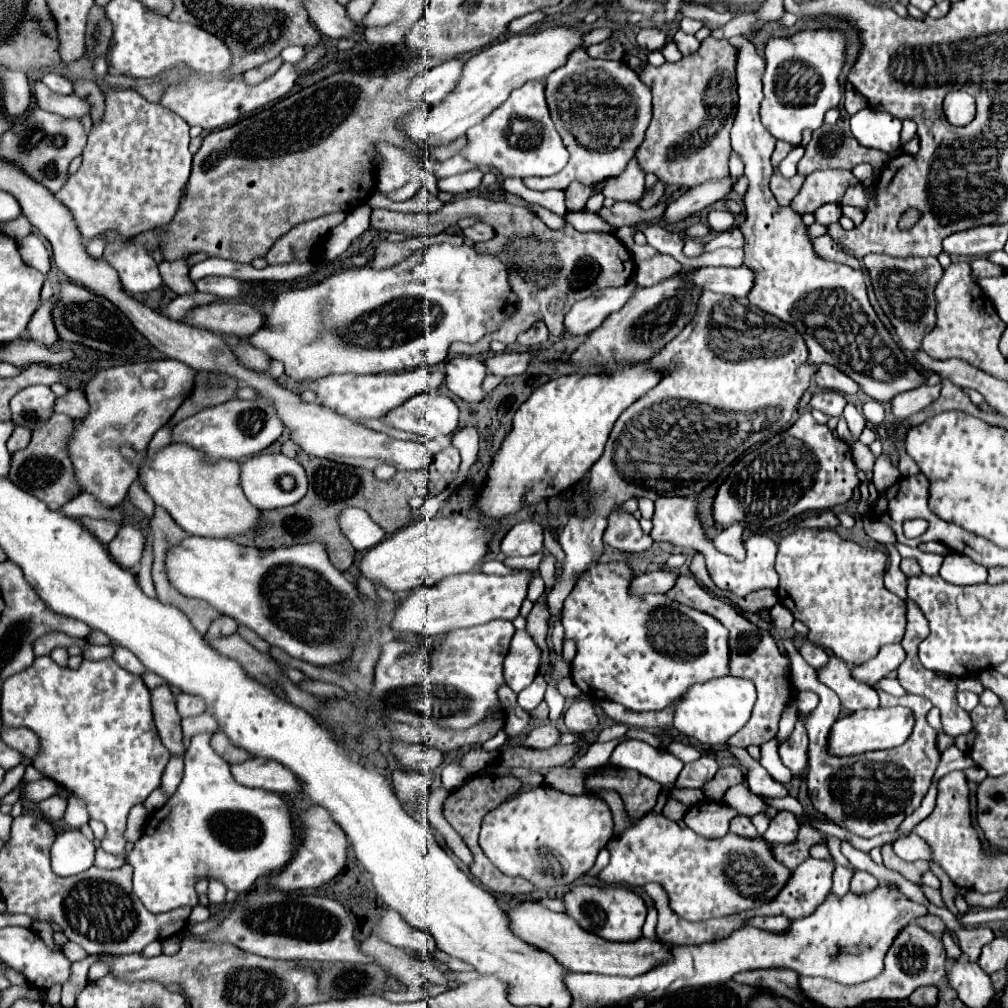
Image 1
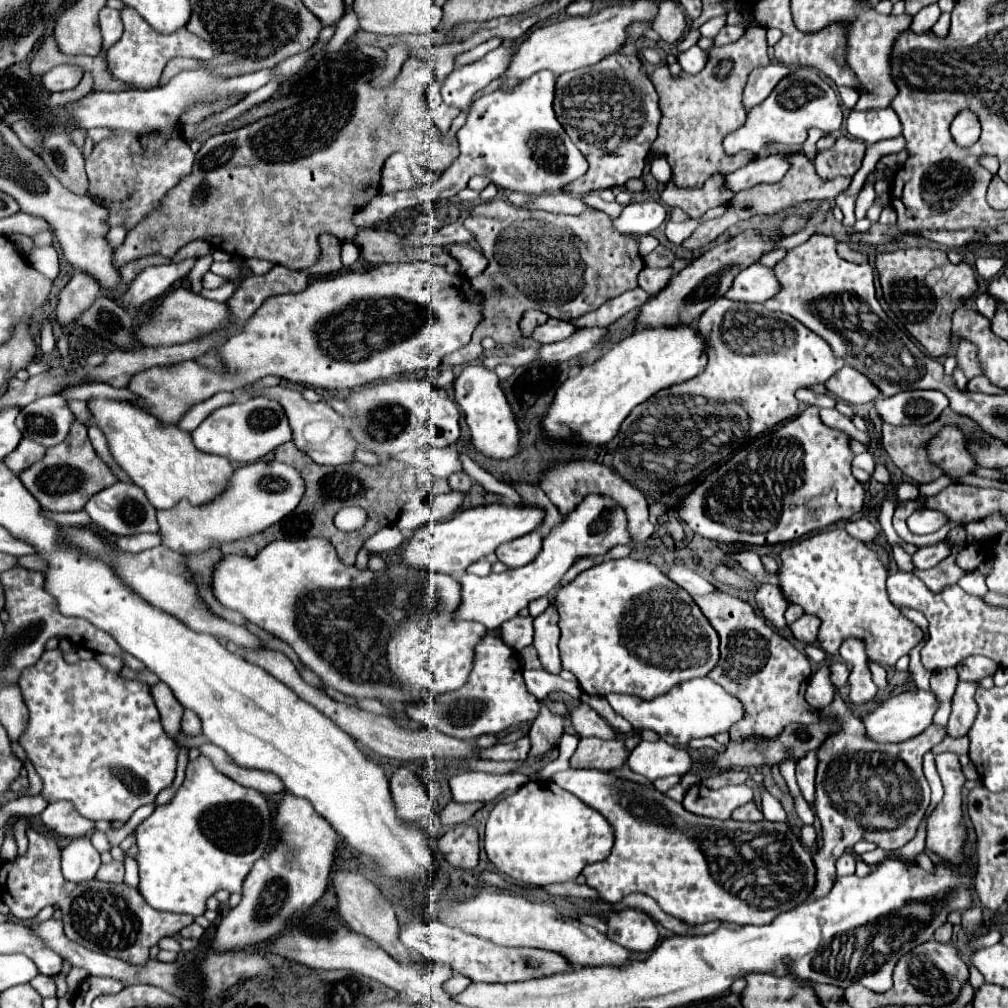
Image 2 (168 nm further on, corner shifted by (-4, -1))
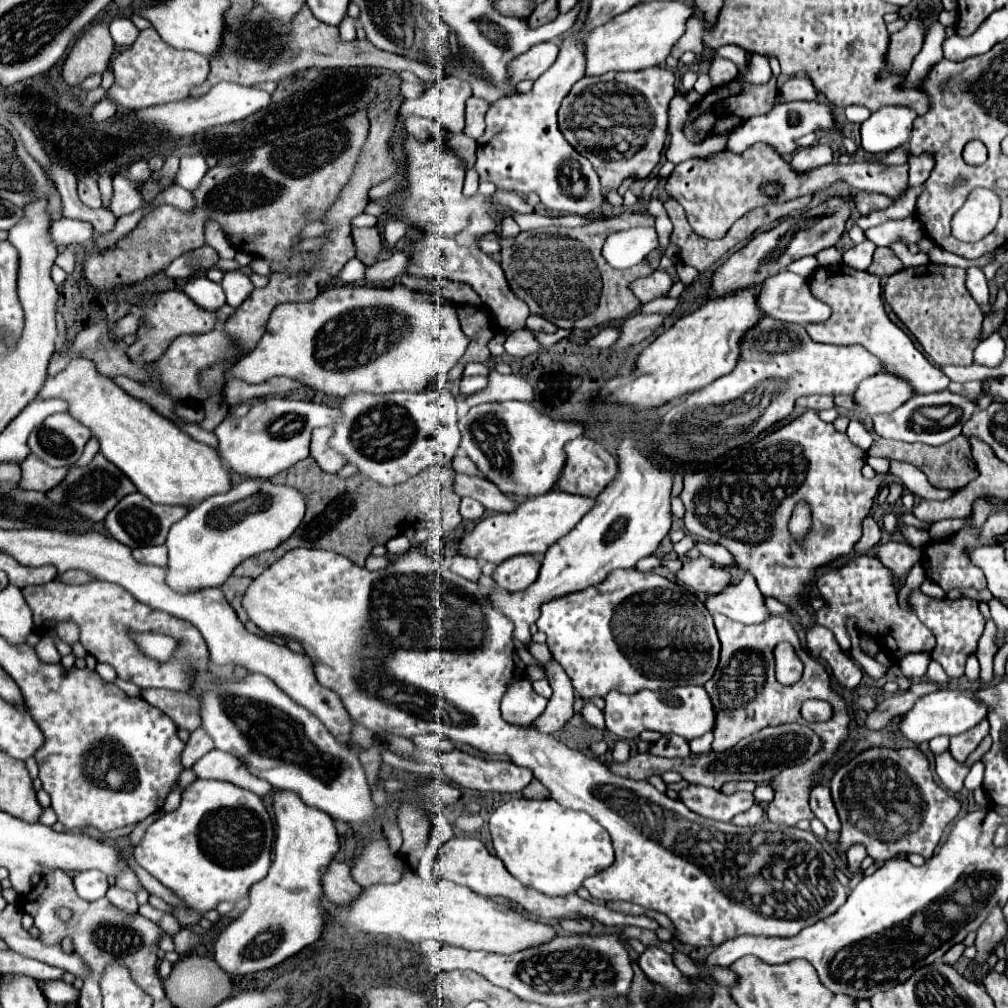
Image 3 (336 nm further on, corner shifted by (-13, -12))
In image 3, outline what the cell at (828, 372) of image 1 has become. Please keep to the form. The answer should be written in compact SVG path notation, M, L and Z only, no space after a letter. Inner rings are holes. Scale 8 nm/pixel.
M877 374L863 380L855 392L855 400L869 416L889 414L915 396L915 388L893 374Z

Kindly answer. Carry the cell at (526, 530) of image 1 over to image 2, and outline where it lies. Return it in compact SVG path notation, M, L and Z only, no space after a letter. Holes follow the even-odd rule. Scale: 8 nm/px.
M532 531L526 533L524 537L500 545L500 549L496 549L496 555L500 563L508 567L520 567L528 565L528 561L532 561L536 553L540 553L540 545L542 545L542 535L538 531Z

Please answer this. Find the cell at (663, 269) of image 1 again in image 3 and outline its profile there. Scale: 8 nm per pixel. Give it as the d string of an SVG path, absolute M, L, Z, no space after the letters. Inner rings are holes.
M657 268L653 274L633 280L629 284L629 290L645 304L645 302L649 302L649 300L653 300L657 296L663 296L663 292L667 292L671 286L673 286L671 276Z

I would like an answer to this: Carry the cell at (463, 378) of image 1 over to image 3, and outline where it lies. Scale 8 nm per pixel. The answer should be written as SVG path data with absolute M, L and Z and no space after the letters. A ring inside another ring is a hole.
M505 402L505 412L501 414L491 414L489 406L495 404L475 406L459 418L459 448L503 494L515 494L529 500L555 490L567 462L563 446L565 442L583 436L587 430L585 424L575 420L553 420L525 402Z

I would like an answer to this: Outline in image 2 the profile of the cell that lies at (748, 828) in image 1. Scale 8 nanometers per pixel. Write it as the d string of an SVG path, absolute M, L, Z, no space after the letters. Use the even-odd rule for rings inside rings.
M750 801L748 805L742 805L740 809L736 809L732 813L732 819L736 819L736 821L762 821L764 817L762 817L760 809L756 807L756 803Z

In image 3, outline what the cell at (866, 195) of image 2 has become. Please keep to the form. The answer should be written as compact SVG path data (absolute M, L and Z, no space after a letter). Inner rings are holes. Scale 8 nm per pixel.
M899 146L899 148L891 150L891 152L887 152L887 156L881 158L879 162L883 162L883 164L905 164L907 158L909 158L909 148L907 146Z

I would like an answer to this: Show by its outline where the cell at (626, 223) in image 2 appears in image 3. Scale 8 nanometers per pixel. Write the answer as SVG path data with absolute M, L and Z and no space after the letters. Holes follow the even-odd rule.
M629 228L613 232L603 246L603 258L617 270L631 268L645 260L645 256L657 248L655 228Z

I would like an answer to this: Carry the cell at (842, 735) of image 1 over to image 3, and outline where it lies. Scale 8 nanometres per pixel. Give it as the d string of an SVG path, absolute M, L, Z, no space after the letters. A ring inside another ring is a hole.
M943 688L939 692L923 696L899 722L901 734L911 742L927 742L935 736L955 736L963 734L975 724L979 724L983 718L987 718L989 708L975 696L975 690L949 690Z

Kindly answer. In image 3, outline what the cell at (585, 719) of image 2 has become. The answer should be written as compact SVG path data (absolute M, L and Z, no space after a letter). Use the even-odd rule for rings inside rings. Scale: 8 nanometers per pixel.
M617 740L613 746L613 760L615 762L625 762L629 758L629 744L625 740Z

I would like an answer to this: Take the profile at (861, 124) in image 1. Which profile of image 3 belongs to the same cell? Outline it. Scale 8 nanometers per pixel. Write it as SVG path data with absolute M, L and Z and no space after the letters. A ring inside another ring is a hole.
M885 106L861 124L861 146L867 152L891 152L905 146L917 112L907 106Z

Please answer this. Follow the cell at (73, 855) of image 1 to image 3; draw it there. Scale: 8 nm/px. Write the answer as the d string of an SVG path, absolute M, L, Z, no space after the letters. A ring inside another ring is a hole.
M89 870L89 872L77 872L73 876L73 884L75 884L75 890L77 894L83 898L83 900L99 900L105 896L107 888L109 888L109 882L107 882L107 876L103 872L97 872L97 870Z

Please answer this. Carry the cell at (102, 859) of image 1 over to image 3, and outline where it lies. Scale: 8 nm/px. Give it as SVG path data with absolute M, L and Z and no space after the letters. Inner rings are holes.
M113 884L113 886L109 886L107 898L109 898L109 902L111 902L113 906L117 906L119 910L129 912L129 914L137 914L137 908L139 908L139 906L137 906L137 900L135 900L135 896L133 896L131 892L121 890L121 888L117 888L117 886Z

